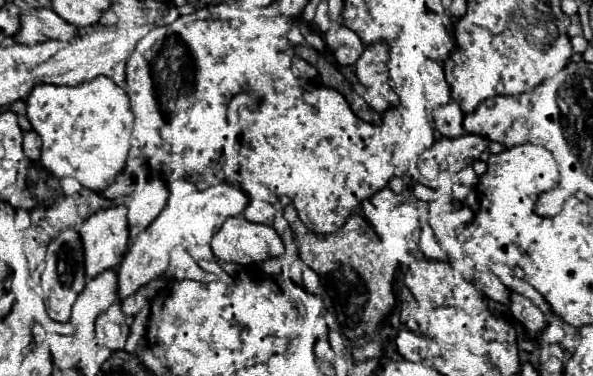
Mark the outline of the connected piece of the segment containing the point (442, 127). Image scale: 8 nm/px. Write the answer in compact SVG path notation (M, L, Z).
M456 103L438 107L434 111L434 117L436 117L436 129L438 129L438 133L442 137L456 139L456 137L464 135L464 119L466 119L466 115L462 113L462 109Z

